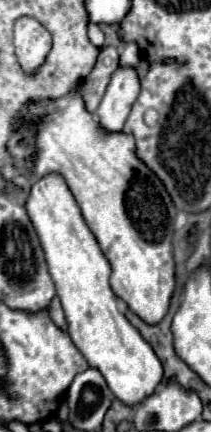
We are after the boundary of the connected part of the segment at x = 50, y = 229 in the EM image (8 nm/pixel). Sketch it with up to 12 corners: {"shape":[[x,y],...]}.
{"shape":[[59,173],[25,207],[71,341],[137,405],[163,367]]}

